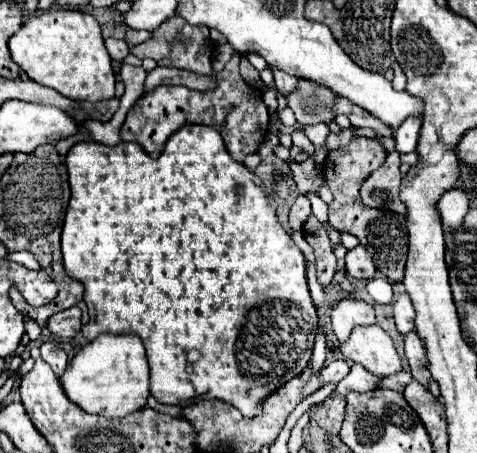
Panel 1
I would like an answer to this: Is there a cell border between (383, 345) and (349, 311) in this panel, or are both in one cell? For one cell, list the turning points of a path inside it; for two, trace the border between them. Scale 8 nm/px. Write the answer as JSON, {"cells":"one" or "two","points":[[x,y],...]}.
{"cells":"two","points":[[340,343],[345,343],[349,339],[351,332],[356,327],[373,325],[376,323]]}

